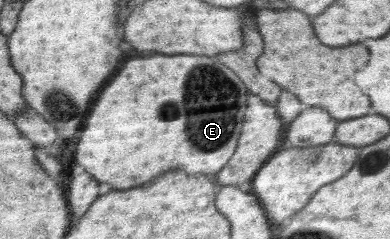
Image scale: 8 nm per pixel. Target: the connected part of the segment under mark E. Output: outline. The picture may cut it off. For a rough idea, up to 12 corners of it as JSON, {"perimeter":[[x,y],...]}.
{"perimeter":[[217,56],[123,63],[75,161],[113,189],[218,174],[249,91]]}

